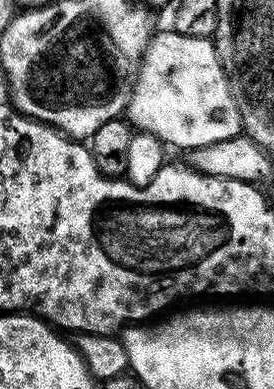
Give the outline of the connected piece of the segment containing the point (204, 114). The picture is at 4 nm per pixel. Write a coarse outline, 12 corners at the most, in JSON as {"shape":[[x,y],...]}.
{"shape":[[156,31],[125,116],[164,145],[243,126],[208,38]]}

